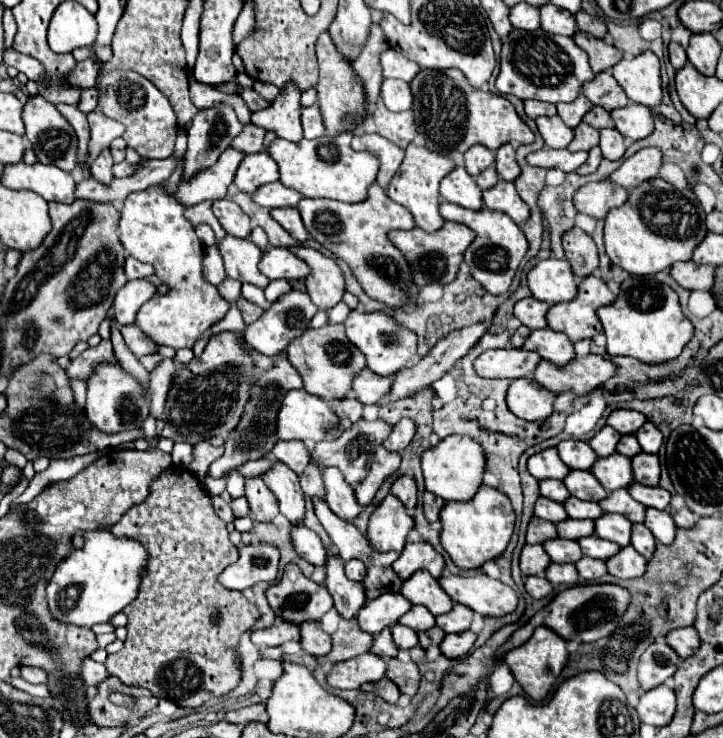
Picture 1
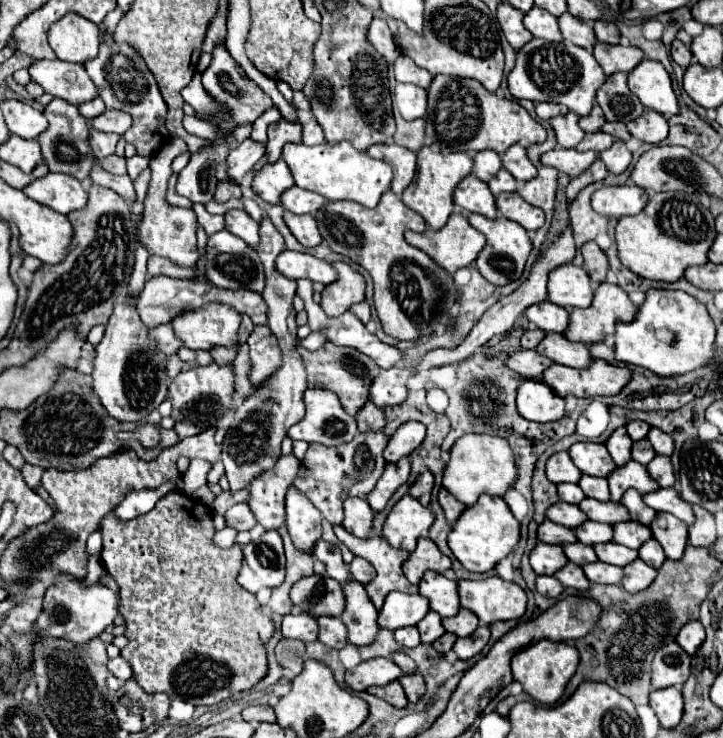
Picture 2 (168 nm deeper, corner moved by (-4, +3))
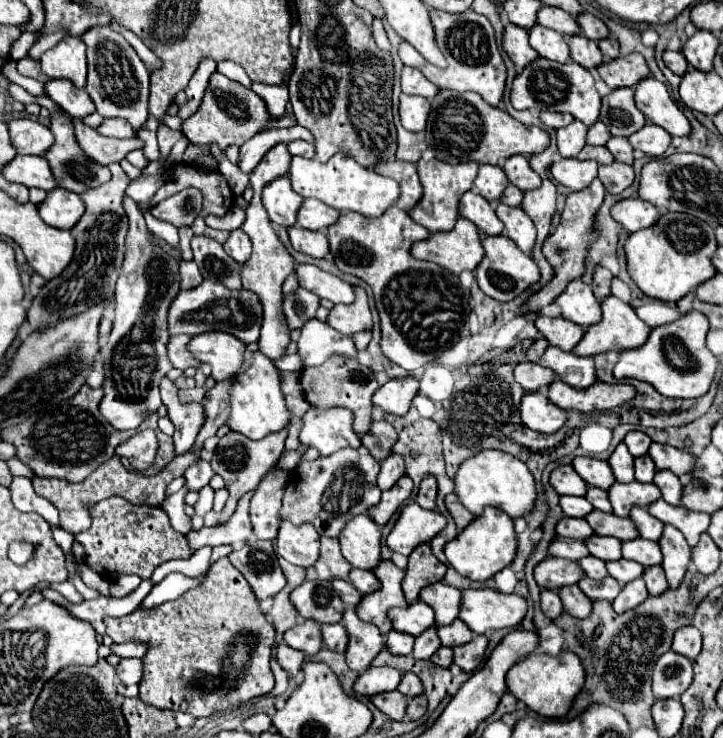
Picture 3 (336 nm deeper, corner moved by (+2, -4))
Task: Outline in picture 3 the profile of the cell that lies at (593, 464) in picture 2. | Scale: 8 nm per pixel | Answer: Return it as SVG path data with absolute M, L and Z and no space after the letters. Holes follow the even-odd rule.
M576 457L576 459L572 461L572 467L578 471L578 475L580 475L590 487L608 489L608 487L612 487L612 483L616 481L610 465L608 465L608 463L602 463L602 459Z

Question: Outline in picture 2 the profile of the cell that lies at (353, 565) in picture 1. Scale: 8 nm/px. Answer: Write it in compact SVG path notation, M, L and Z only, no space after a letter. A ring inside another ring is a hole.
M358 556L350 564L350 572L352 572L352 578L360 584L368 584L376 576L374 568L364 558L358 558Z

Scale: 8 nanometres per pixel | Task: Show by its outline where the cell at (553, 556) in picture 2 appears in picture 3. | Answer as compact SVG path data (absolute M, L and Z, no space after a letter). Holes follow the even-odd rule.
M546 557L540 561L534 569L534 579L540 585L540 589L560 589L564 585L574 585L582 577L580 567L574 561L568 559L556 559L556 557Z

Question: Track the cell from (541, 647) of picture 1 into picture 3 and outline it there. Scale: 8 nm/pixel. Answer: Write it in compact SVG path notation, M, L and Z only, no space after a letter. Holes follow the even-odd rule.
M560 651L556 657L548 653L530 653L508 671L506 683L508 691L538 715L564 717L572 705L572 699L576 697L576 691L580 691L580 685L584 685L584 667L578 655L572 655L570 651Z

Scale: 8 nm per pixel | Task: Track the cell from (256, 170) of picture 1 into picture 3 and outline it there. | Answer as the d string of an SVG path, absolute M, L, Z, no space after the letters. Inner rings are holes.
M280 177L270 181L262 191L264 209L270 215L270 221L282 227L290 227L296 221L296 211L304 199L292 191L288 177Z

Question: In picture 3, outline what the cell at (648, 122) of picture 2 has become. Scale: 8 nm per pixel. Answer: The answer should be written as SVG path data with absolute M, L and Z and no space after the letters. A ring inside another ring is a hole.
M646 123L640 131L630 135L628 141L630 141L630 145L634 149L640 149L640 151L644 151L650 157L660 157L668 149L672 137L662 127Z

